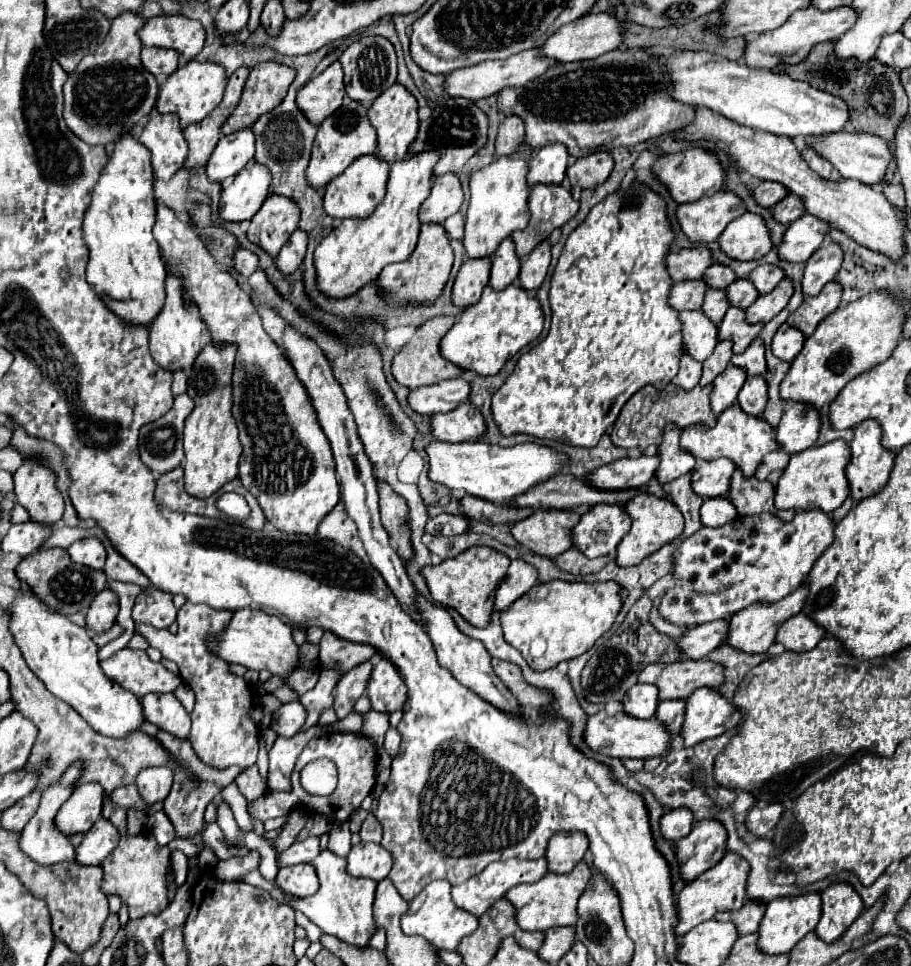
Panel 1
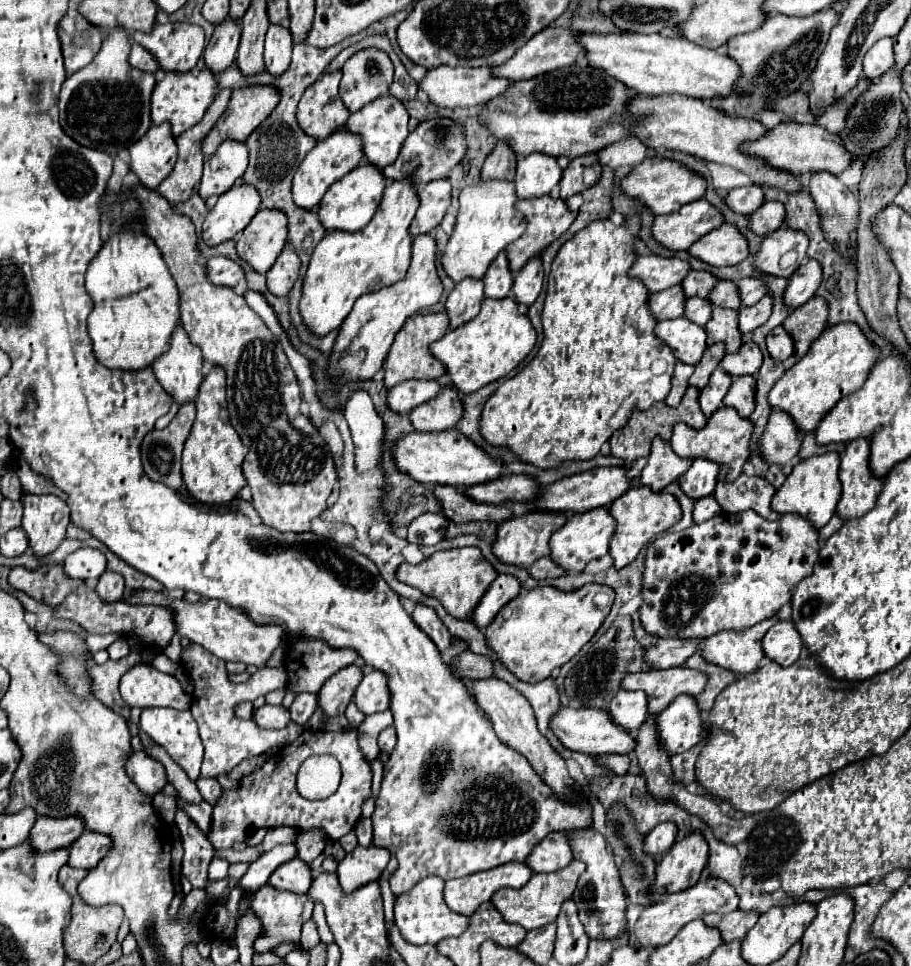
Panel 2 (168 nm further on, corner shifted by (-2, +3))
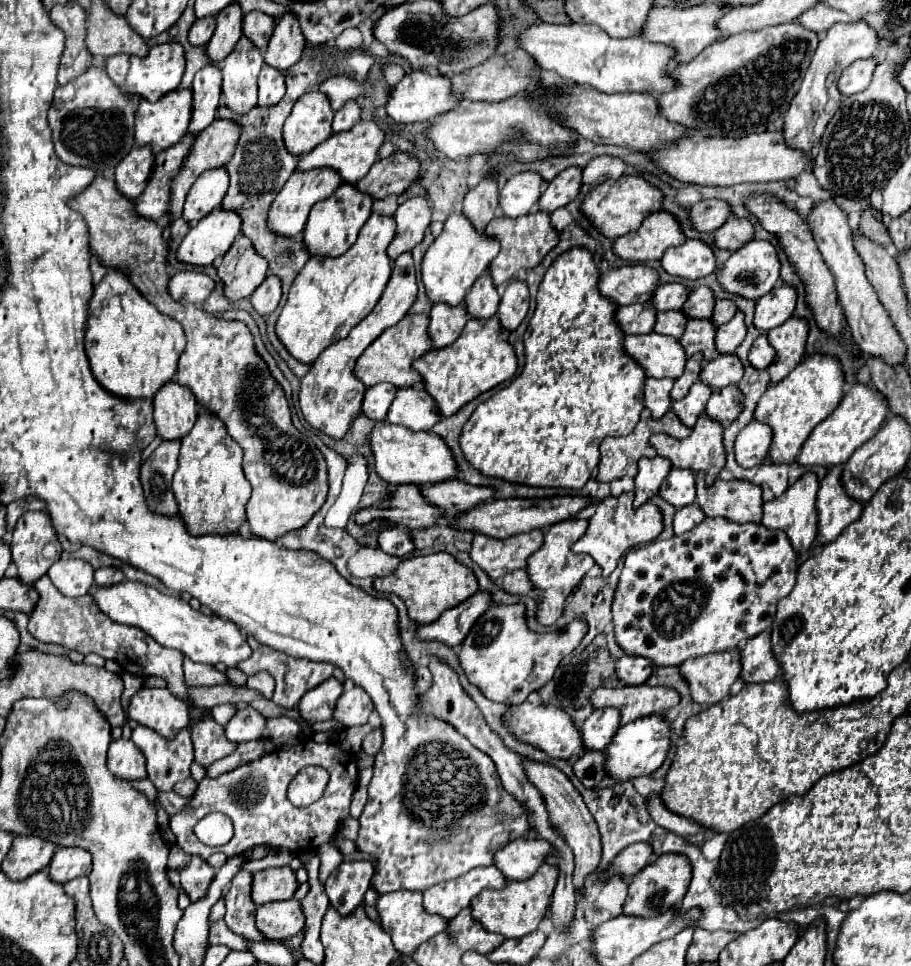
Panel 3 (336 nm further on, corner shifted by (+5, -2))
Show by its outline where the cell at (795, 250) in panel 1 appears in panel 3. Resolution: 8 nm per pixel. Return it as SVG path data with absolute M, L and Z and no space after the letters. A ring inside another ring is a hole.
M767 240L747 242L743 248L733 252L717 272L717 282L725 292L747 300L759 300L761 296L773 290L777 280L779 280L779 258L777 258L777 250Z

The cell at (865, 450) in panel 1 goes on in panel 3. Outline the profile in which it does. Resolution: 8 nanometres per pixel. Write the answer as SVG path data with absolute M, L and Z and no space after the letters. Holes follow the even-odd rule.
M841 466L831 468L827 472L817 492L815 508L817 508L817 542L819 544L833 542L843 532L843 528L859 520L863 506L845 494L841 486Z

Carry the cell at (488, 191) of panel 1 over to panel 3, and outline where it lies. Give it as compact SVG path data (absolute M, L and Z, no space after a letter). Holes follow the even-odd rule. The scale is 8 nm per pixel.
M451 214L445 222L443 232L435 242L429 246L429 250L423 256L421 262L421 280L425 284L427 298L437 304L445 302L449 306L457 306L463 302L465 294L473 286L473 282L487 270L489 262L499 254L499 242L477 234L475 226L463 216L463 214Z

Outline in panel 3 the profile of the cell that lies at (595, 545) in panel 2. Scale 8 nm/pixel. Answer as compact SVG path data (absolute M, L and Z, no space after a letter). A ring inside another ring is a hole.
M565 520L559 524L553 524L549 532L545 534L543 546L527 560L527 574L535 590L541 590L541 598L537 602L537 620L543 626L551 626L559 620L559 616L565 610L565 602L571 596L573 588L581 582L581 578L595 566L591 556L575 554L571 552L571 546L585 534L587 520Z

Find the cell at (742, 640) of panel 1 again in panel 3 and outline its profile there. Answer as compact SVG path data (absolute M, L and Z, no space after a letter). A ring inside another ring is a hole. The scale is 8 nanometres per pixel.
M739 650L691 658L679 666L679 674L689 684L691 700L701 706L713 706L727 698L731 684L739 678L739 672Z

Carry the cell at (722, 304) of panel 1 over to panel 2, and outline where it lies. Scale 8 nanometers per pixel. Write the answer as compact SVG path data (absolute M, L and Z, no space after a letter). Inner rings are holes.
M694 295L686 301L684 317L688 317L690 321L694 321L698 325L706 325L706 319L710 319L712 309L714 309L714 305L710 303L710 299L702 299L702 297Z

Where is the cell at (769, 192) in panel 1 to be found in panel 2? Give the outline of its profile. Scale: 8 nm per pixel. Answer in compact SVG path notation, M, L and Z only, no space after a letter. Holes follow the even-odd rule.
M746 185L746 187L732 189L726 197L726 203L740 215L754 213L758 207L762 207L764 201L766 201L766 195L762 195L760 185Z

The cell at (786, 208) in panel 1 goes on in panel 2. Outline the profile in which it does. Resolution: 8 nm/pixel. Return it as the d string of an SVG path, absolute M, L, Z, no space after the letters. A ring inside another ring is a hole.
M770 201L750 215L750 227L760 235L768 235L782 227L782 219L786 219L786 209L782 207L782 203Z

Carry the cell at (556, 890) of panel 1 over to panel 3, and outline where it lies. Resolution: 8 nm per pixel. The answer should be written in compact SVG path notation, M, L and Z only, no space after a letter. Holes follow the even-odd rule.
M541 864L537 872L523 882L507 882L501 890L483 890L475 900L471 900L471 916L485 930L503 934L505 938L519 938L527 932L537 930L539 922L547 914L547 906L551 902L551 892L557 880L557 868L549 864Z

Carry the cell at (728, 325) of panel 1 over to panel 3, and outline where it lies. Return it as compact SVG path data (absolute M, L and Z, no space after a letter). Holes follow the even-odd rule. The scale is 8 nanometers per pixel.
M687 320L685 332L679 338L679 344L683 344L685 356L691 358L695 352L703 354L703 360L715 360L719 352L715 350L715 324L711 320Z

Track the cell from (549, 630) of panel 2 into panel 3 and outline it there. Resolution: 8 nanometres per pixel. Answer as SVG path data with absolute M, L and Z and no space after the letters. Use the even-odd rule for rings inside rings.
M523 604L491 606L477 618L467 638L461 642L457 658L467 680L477 686L483 696L501 704L521 704L531 692L543 688L553 678L561 658L579 646L585 632L587 624L575 620L561 632L535 634L525 624Z

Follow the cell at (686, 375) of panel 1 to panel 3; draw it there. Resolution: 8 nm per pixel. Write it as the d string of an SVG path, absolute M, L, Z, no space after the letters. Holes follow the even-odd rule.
M649 378L643 384L643 404L645 404L645 408L651 410L651 416L655 420L659 420L669 410L669 404L671 404L669 390L671 390L673 382L675 380L671 380L671 378L663 378L663 380Z

